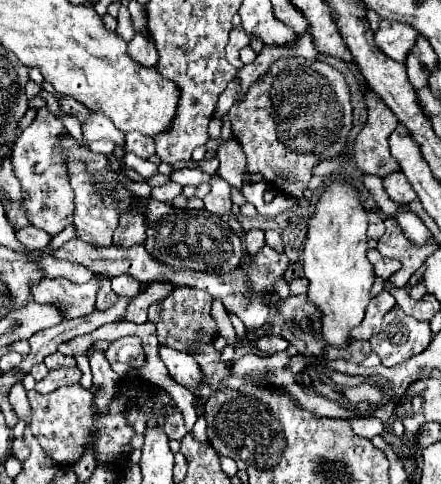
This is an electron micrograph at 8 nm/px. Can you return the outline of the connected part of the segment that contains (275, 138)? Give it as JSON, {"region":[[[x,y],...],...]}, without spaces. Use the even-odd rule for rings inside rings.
{"region":[[[292,57],[292,59],[280,59],[276,61],[258,81],[254,81],[248,89],[248,93],[244,95],[242,101],[234,103],[232,109],[228,111],[228,117],[230,117],[230,123],[232,123],[232,135],[238,139],[238,143],[242,145],[246,157],[248,157],[248,171],[250,173],[260,173],[262,177],[266,177],[264,181],[276,189],[280,195],[286,195],[286,197],[294,197],[294,199],[302,199],[304,197],[304,191],[308,189],[308,183],[312,179],[312,169],[320,163],[320,161],[326,161],[326,159],[332,159],[336,155],[340,155],[346,145],[348,145],[348,133],[352,129],[352,105],[350,105],[350,93],[348,93],[348,85],[344,81],[344,77],[330,65],[322,63],[322,61],[308,61],[308,59],[302,59],[302,57]]]}

